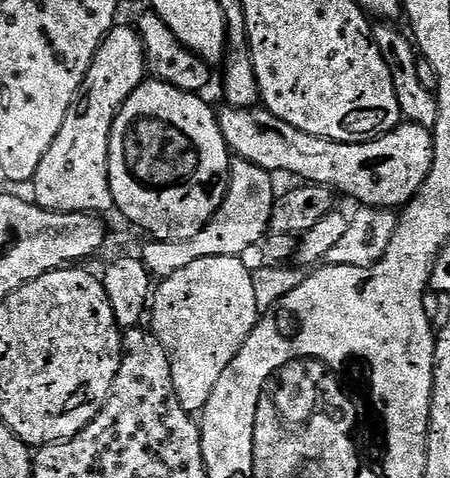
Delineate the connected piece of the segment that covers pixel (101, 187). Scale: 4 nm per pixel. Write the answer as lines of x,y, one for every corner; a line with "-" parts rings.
122,23
114,28
100,43
88,71
84,75
84,83
79,87
74,101
68,107
68,115
64,115
64,123
60,123
60,131
56,131
56,139
52,139
52,147
44,151
44,159
40,159
40,167
36,167
36,175
32,182
34,194
32,200
41,209
57,213
96,213
106,215
114,209
114,196
110,190
110,132
112,123
124,107
128,95
136,91
143,81
147,80
146,56
142,40
137,28
130,29

